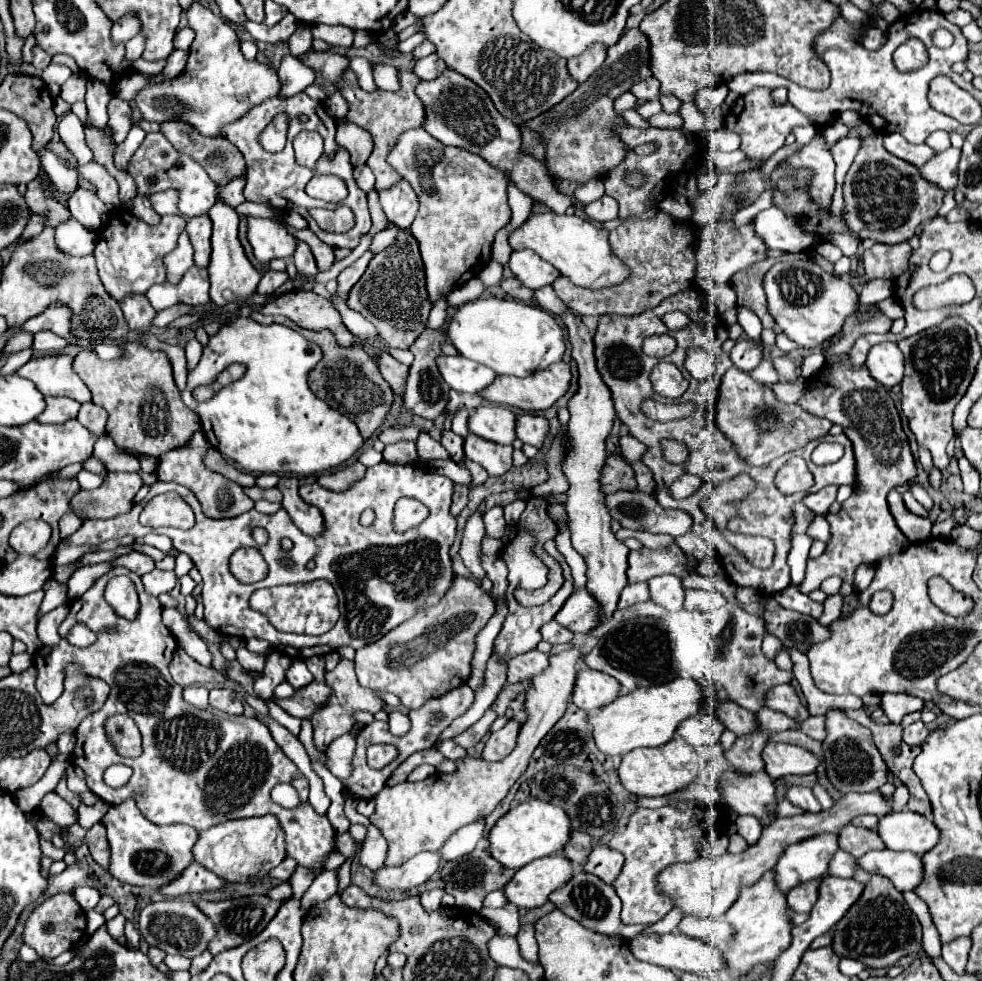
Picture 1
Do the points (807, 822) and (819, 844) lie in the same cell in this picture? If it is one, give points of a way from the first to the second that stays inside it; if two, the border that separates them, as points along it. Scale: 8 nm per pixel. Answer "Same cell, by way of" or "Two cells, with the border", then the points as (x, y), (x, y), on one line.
Two cells, with the border (773, 870), (784, 851), (790, 845), (805, 841), (810, 837), (814, 837), (814, 835), (822, 833), (837, 834)

